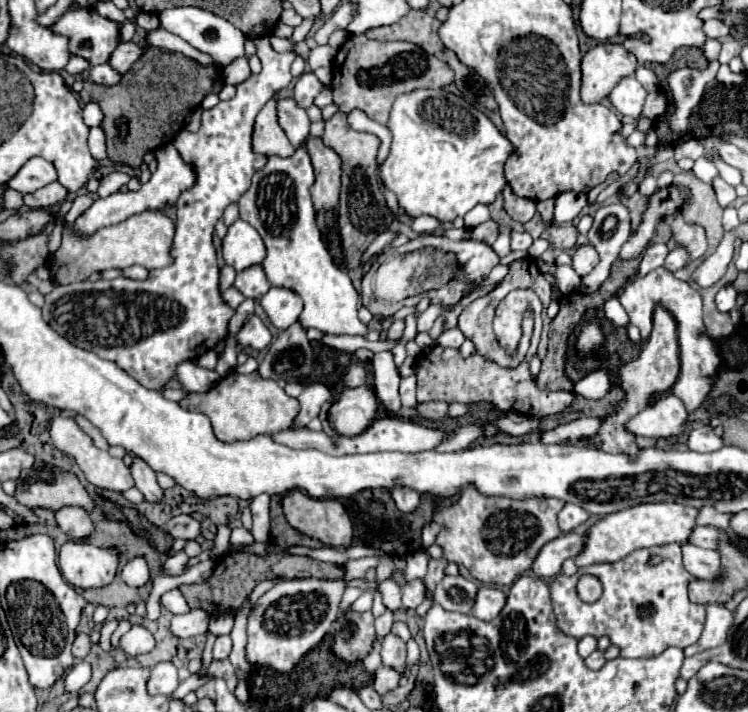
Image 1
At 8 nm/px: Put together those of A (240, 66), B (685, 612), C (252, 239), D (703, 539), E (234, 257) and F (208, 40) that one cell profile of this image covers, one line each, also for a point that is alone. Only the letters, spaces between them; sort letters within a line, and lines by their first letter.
A
B
C E
D
F

